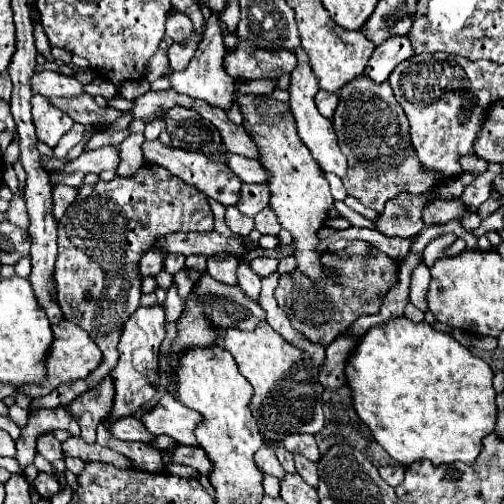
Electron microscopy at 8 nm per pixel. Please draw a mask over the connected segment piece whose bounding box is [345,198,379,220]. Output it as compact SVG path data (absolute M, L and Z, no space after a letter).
M345 198L345 204L349 206L349 208L353 208L355 212L359 212L359 214L363 214L365 218L369 218L369 220L377 220L377 216L379 214L375 214L373 210L369 210L367 206L363 206L363 204L359 204L355 198Z

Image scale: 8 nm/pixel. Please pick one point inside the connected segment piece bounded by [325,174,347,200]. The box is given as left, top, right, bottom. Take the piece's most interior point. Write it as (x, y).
(337, 190)

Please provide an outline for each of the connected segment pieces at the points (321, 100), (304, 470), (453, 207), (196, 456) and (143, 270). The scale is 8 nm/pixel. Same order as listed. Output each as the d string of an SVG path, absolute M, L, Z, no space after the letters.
M319 90L317 96L315 96L315 104L317 104L317 110L325 116L325 118L333 118L333 112L335 112L335 106L337 106L337 94L329 94L325 90Z
M293 454L293 460L295 460L295 468L301 474L301 478L309 486L315 486L317 488L317 464L315 462L309 462L303 454Z
M435 198L425 210L423 210L423 222L425 224L445 224L449 220L455 218L455 216L461 216L463 214L463 204L461 200L441 200L441 198Z
M177 446L177 448L171 448L171 450L173 450L173 462L191 466L199 474L209 476L211 464L209 464L209 456L205 454L205 450L201 450L199 446L197 448L193 448L193 446Z
M149 250L149 252L145 252L141 256L141 262L139 262L139 274L141 274L141 278L159 274L161 268L163 268L163 258L165 258L163 250Z

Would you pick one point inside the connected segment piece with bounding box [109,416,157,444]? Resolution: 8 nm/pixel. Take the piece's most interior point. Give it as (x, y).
(130, 428)

